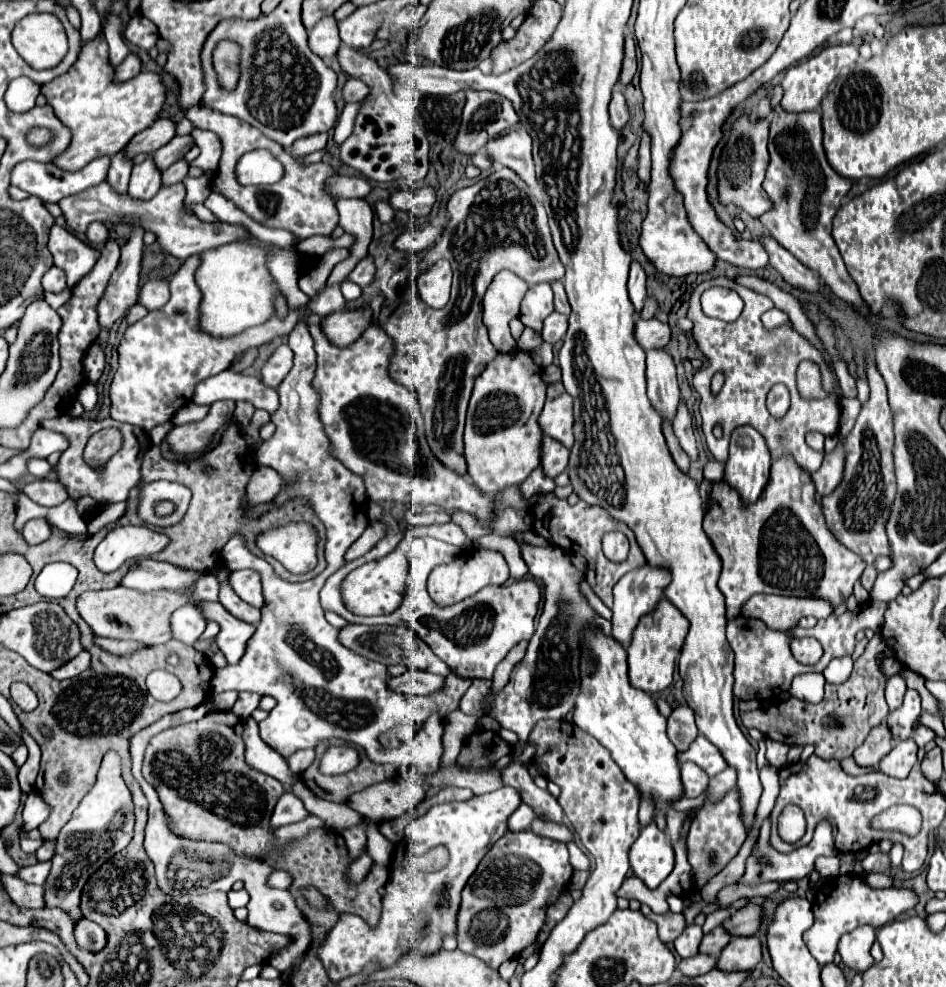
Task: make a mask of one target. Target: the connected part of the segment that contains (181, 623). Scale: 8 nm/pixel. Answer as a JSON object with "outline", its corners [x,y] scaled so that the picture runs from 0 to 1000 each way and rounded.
{"outline":[[[195,613],[195,615],[186,617],[186,619],[182,621],[180,633],[182,633],[182,647],[207,656],[207,660],[220,658],[222,649],[211,649],[211,651],[209,651],[211,643],[214,643],[216,637],[218,637],[216,625],[211,625],[211,617],[207,617],[207,615],[203,615],[203,613]]]}

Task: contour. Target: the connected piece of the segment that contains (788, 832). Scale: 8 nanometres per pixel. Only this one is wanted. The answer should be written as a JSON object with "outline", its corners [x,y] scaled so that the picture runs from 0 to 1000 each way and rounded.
{"outline":[[[833,816],[833,820],[829,820],[829,824],[822,830],[825,848],[829,852],[844,852],[844,848],[850,846],[850,840],[852,840],[850,826],[839,816]]]}

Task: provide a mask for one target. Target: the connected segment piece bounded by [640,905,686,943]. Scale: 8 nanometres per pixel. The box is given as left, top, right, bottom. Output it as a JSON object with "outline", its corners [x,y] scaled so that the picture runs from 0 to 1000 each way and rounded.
{"outline":[[[679,917],[677,923],[696,937],[696,947],[698,947],[698,951],[700,951],[702,955],[712,953],[712,951],[723,943],[723,939],[725,939],[721,925],[710,925],[710,923],[706,923],[706,925],[702,925],[702,927],[693,927],[689,921],[685,921],[685,917]]]}

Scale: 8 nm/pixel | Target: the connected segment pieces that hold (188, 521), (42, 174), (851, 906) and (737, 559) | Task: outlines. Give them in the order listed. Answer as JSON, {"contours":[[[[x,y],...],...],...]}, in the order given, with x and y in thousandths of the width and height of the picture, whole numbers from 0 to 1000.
{"contours":[[[[243,429],[237,439],[235,447],[222,455],[216,463],[205,465],[205,467],[175,467],[169,461],[169,453],[161,453],[152,461],[152,471],[150,471],[150,483],[152,487],[163,487],[163,485],[182,485],[203,497],[201,514],[195,522],[195,528],[188,532],[169,536],[169,540],[178,542],[180,552],[175,552],[167,566],[171,568],[184,568],[186,572],[195,572],[199,576],[214,576],[214,579],[224,579],[230,570],[230,558],[237,554],[241,548],[243,540],[256,536],[256,528],[260,518],[256,516],[256,506],[258,506],[258,495],[262,489],[262,483],[266,481],[268,475],[268,463],[266,463],[266,453],[258,447],[254,433],[249,429]]],[[[104,159],[99,163],[95,163],[91,169],[87,169],[85,173],[66,173],[61,171],[57,165],[40,165],[40,163],[21,163],[15,167],[13,171],[13,177],[11,177],[11,185],[15,189],[21,189],[23,194],[27,194],[30,198],[38,198],[42,200],[47,206],[61,206],[63,202],[72,200],[72,198],[78,198],[78,196],[85,196],[97,187],[104,187],[112,181],[112,175],[114,175],[114,169],[116,169],[116,161],[114,159]]],[[[905,884],[886,887],[882,891],[873,891],[871,897],[863,903],[863,911],[858,915],[860,923],[860,937],[850,945],[850,953],[858,966],[858,970],[867,976],[879,976],[886,951],[892,945],[903,943],[909,937],[920,937],[924,941],[945,933],[951,925],[964,921],[970,915],[970,909],[962,901],[920,901],[911,889]]],[[[827,463],[816,469],[814,487],[801,512],[797,512],[799,516],[789,516],[780,499],[770,491],[755,489],[744,538],[763,568],[759,597],[767,605],[770,627],[780,625],[784,613],[799,601],[865,605],[882,615],[901,603],[901,595],[909,587],[915,570],[879,544],[860,499],[856,479],[846,475],[837,463]]]]}

